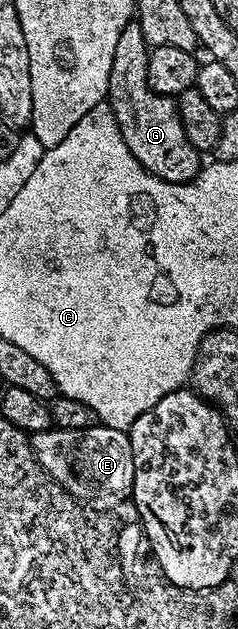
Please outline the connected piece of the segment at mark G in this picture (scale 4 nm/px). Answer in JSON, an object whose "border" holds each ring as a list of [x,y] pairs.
{"border":[[[138,21],[127,22],[125,28],[121,28],[121,36],[117,36],[105,102],[117,120],[117,128],[129,152],[133,152],[135,159],[148,172],[166,182],[192,182],[201,169],[201,154],[193,148],[193,144],[189,144],[189,136],[185,136],[176,99],[170,94],[158,94],[149,88],[147,72],[150,55]]]}

